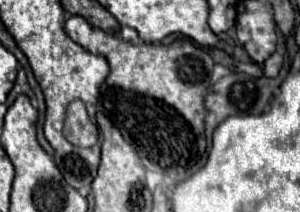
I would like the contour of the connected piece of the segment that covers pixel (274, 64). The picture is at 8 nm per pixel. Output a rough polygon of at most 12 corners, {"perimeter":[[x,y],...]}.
{"perimeter":[[272,53],[264,63],[264,75],[276,77],[282,67],[282,57]]}

